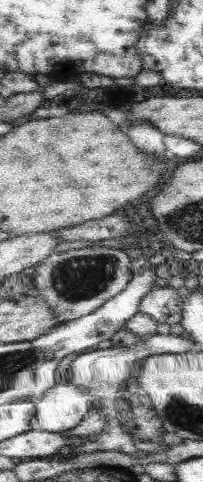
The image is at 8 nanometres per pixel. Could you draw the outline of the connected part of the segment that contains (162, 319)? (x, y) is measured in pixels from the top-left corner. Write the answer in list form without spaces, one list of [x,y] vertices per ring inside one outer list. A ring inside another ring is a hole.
[[[154,286],[142,297],[138,312],[154,318],[154,322],[174,325],[182,317],[181,297],[172,286]]]

